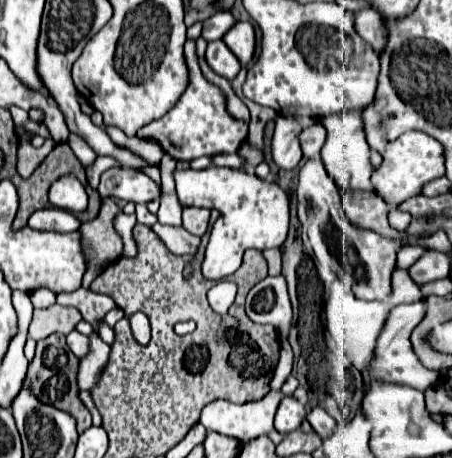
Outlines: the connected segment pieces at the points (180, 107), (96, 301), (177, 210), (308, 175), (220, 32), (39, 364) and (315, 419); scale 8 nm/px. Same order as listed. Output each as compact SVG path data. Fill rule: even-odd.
M186 41L184 45L184 59L188 65L188 87L178 99L178 103L160 119L148 123L138 131L140 139L156 139L160 147L172 155L178 161L192 161L202 155L218 155L218 153L234 153L242 141L248 135L248 125L246 123L236 123L226 111L224 111L224 95L220 95L218 87L212 87L200 67L198 67L198 57L194 49L194 41Z
M76 289L72 293L64 293L64 295L58 295L56 297L56 303L58 305L70 305L70 307L76 307L82 317L86 321L92 323L92 327L98 327L98 321L104 319L104 315L116 307L116 303L112 301L112 297L108 295L100 295L100 293L94 293L90 289Z
M162 195L158 209L158 221L162 225L180 225L182 223L182 207L176 197Z
M308 159L298 173L298 219L308 231L314 247L320 243L330 249L334 257L334 271L348 285L358 299L364 301L386 301L392 295L392 273L396 269L396 251L408 243L408 239L390 243L388 239L376 235L374 231L364 231L352 227L340 201L340 189L332 183L330 175L324 171L320 159Z
M230 11L226 13L214 13L212 17L208 17L202 23L202 37L206 41L216 41L224 37L224 31L228 31L228 27L232 27L232 23L236 23L234 15Z
M54 333L54 335L50 335L50 337L46 337L46 339L42 339L42 341L36 343L36 355L30 361L30 365L28 365L26 381L30 385L32 395L38 401L42 401L46 405L52 405L52 407L56 407L60 411L70 413L76 419L76 423L78 423L78 433L84 433L92 425L92 417L90 417L88 409L82 405L82 401L78 399L76 371L78 371L78 359L76 359L76 355L66 347L64 335ZM62 353L66 353L66 357L68 357L68 361L66 361L64 367L62 367L62 359L60 359Z
M316 407L316 409L310 413L310 425L312 425L312 429L314 429L322 439L326 439L326 437L334 431L334 427L336 427L338 423L336 423L336 419L334 419L330 413L326 413L324 409Z

